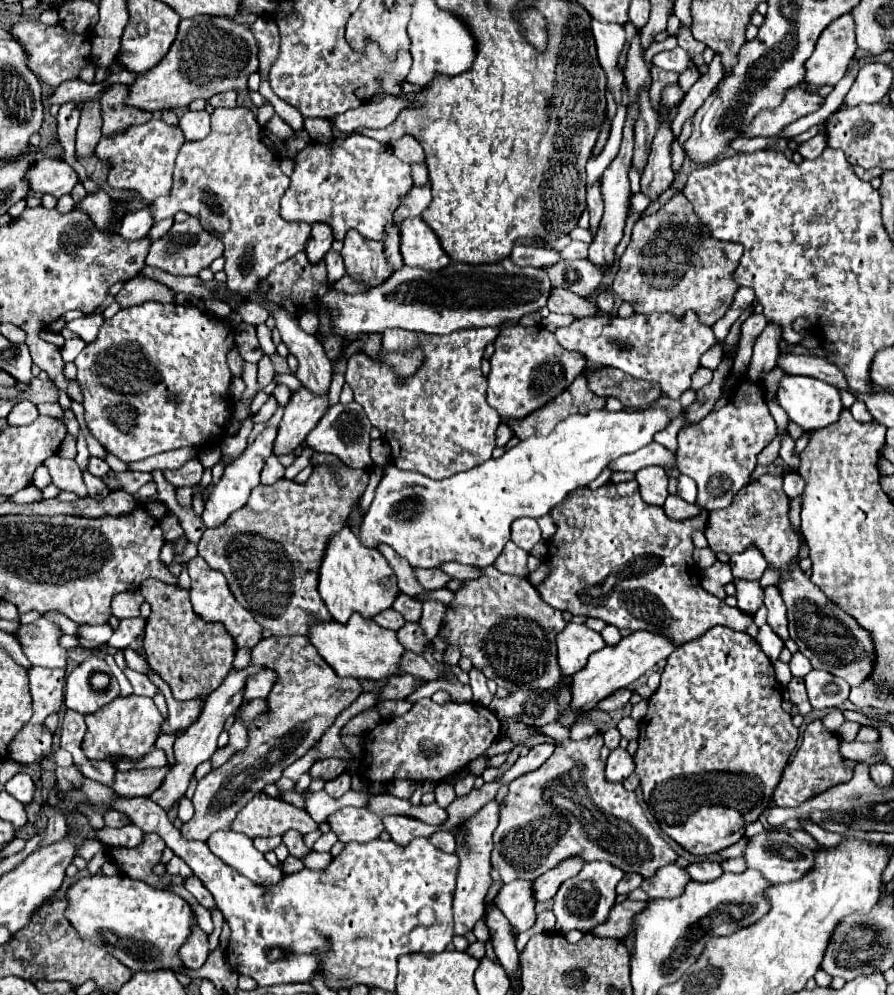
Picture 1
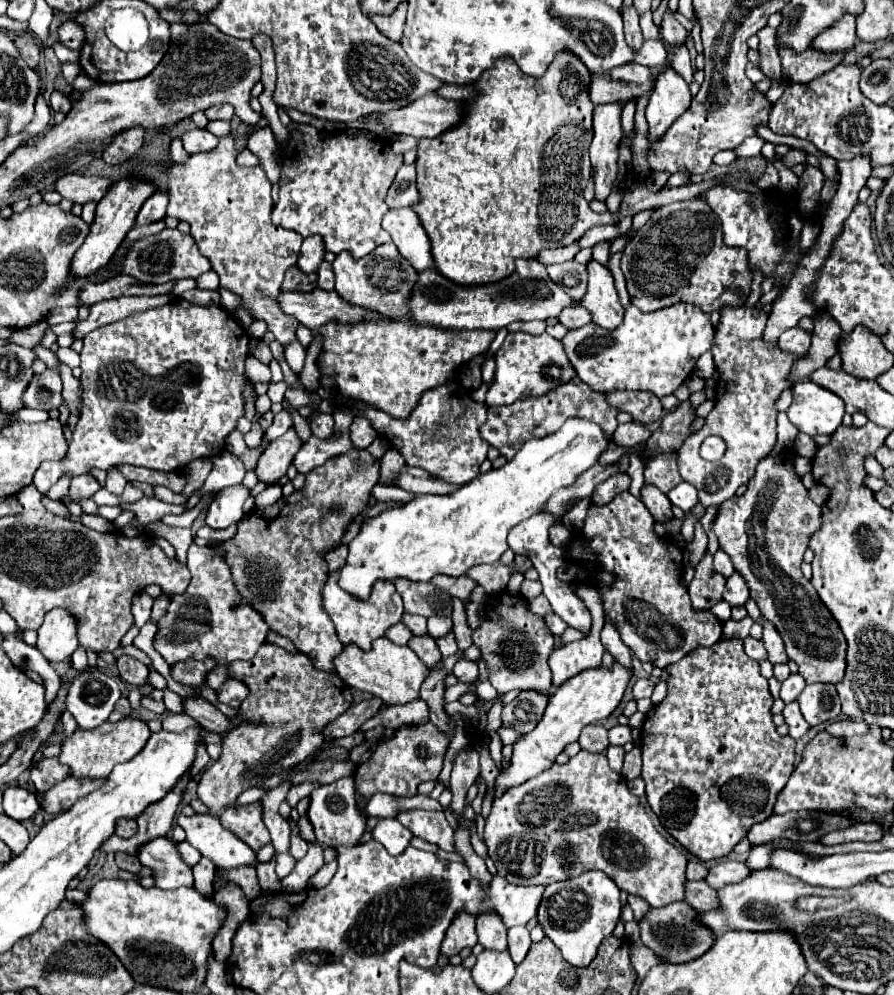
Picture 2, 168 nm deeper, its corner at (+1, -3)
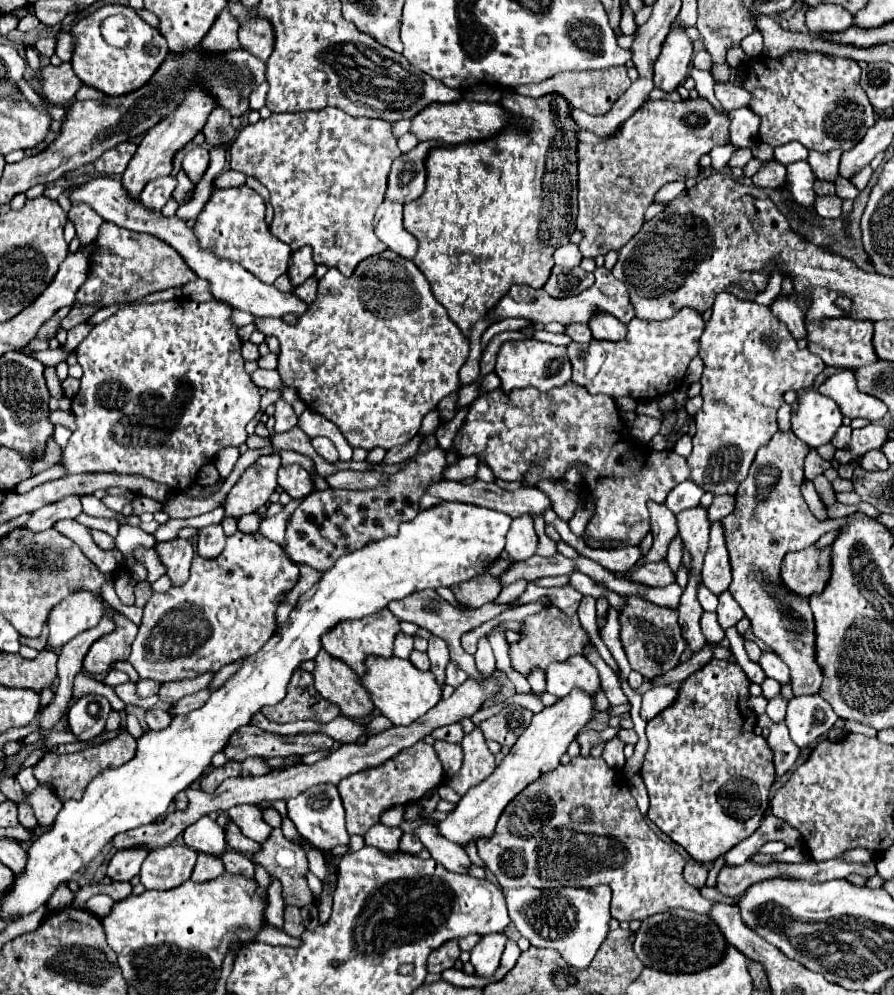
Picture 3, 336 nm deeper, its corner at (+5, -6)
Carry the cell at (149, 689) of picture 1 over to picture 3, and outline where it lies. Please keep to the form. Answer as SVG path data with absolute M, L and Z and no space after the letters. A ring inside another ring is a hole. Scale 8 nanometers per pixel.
M152 707L152 709L146 711L146 723L154 731L166 729L170 725L170 721L172 721L172 717L164 709L160 709L160 707Z

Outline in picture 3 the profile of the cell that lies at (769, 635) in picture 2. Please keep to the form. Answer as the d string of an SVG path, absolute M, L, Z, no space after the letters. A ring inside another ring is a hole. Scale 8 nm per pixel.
M770 651L770 653L762 653L762 657L760 657L758 663L760 663L760 667L764 669L766 677L778 681L780 685L790 683L790 671L788 671L786 663L784 663L776 653L772 653L772 651Z

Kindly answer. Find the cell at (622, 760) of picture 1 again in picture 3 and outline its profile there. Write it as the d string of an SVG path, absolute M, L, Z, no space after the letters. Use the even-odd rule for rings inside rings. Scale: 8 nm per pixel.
M614 737L614 739L606 741L606 747L604 747L604 755L602 757L606 759L606 763L610 767L620 769L624 765L624 753L622 753L622 749L624 749L624 741L620 737Z

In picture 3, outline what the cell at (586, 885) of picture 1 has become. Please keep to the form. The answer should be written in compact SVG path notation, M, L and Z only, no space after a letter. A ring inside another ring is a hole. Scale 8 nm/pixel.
M606 885L594 889L506 889L504 897L510 921L520 935L526 937L532 947L556 949L572 967L588 967L608 935L612 891Z

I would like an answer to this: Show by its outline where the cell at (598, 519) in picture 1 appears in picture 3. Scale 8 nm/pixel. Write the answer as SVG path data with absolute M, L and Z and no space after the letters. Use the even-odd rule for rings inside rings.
M626 599L626 607L620 611L620 641L634 671L646 679L656 679L680 663L680 655L686 649L686 641L680 635L676 611L660 609L642 599Z

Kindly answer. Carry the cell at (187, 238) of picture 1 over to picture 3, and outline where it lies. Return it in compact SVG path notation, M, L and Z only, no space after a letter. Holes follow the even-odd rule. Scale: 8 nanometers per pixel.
M104 221L100 225L100 233L96 239L96 249L90 257L90 269L86 281L80 285L76 293L76 301L80 305L100 305L110 307L118 303L134 303L150 293L158 293L170 287L182 287L194 279L194 271L182 263L182 257L160 239L152 235L126 231L114 223Z

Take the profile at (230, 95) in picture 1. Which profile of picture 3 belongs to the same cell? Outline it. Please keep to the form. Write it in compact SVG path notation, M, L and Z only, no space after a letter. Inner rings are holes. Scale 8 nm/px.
M216 107L206 125L204 125L204 137L210 147L228 147L234 141L234 127L232 127L232 115L224 107Z

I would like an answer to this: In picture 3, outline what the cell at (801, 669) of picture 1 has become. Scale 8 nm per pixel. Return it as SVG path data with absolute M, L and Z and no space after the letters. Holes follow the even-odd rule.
M780 695L774 697L774 699L768 703L766 713L768 713L768 717L770 717L772 723L780 723L780 721L784 721L784 715L786 715L786 701L784 701Z

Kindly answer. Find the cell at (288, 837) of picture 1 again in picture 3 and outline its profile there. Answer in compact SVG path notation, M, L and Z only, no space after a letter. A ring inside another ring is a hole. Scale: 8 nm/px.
M256 805L230 807L226 813L228 813L230 821L234 821L234 823L240 827L242 835L246 835L246 837L252 839L252 841L264 843L266 835L270 835L270 831L272 831L272 827L264 823L262 811L260 811Z

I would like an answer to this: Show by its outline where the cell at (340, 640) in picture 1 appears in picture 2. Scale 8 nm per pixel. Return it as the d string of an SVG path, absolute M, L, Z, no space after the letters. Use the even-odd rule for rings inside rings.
M386 636L376 638L372 650L368 652L358 648L356 644L346 644L342 652L334 658L334 668L348 686L378 696L390 706L416 700L420 692L420 684L428 676L428 668L418 660L418 656L408 646L398 646L390 642Z

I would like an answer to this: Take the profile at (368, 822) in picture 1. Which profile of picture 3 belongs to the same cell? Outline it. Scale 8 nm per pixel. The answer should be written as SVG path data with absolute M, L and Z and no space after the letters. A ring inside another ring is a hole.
M330 783L314 785L312 789L288 799L286 811L288 811L288 817L292 819L296 831L300 833L300 837L310 841L312 845L316 845L320 849L348 845L350 835L346 833L346 827L344 827L344 807L342 807L342 799L338 795L336 785L330 785Z

